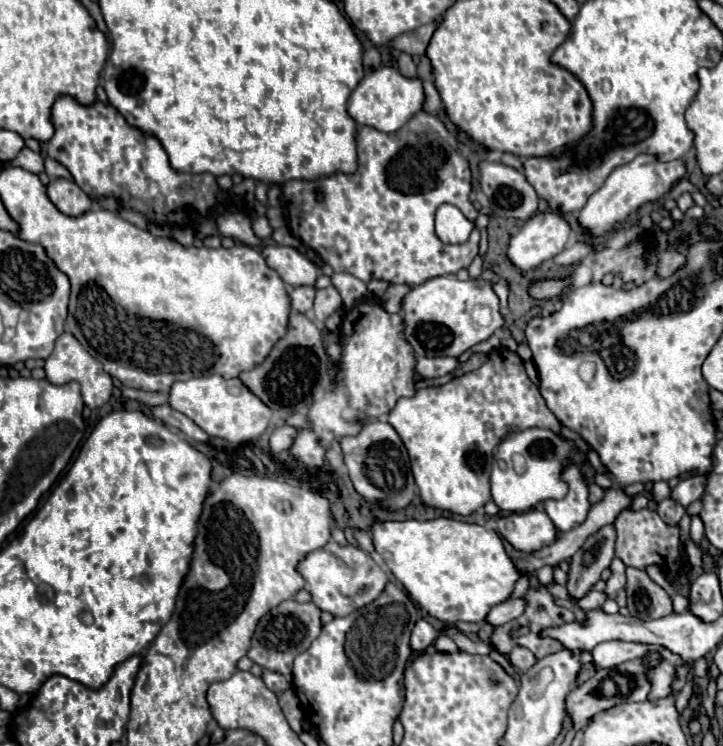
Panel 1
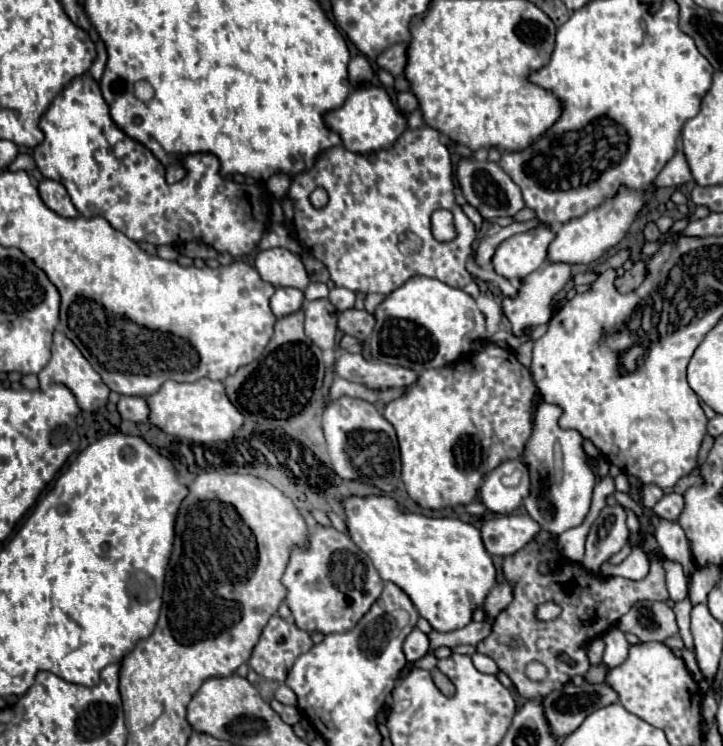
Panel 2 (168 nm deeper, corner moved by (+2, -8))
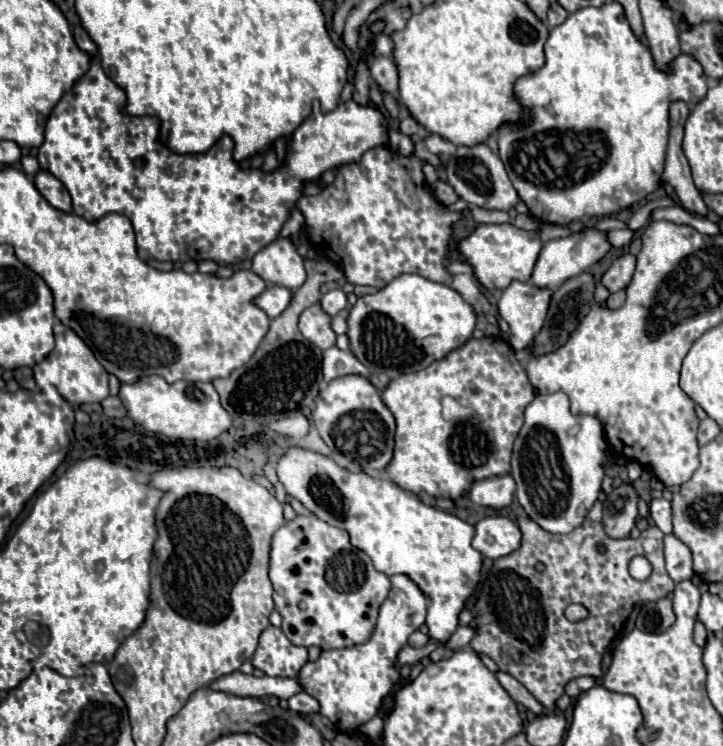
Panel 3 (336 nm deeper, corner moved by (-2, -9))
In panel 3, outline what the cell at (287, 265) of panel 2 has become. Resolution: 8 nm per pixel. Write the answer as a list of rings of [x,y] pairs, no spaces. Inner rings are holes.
[[[278,238],[262,248],[252,258],[252,270],[266,282],[286,286],[290,290],[300,288],[306,282],[304,258],[288,238]]]

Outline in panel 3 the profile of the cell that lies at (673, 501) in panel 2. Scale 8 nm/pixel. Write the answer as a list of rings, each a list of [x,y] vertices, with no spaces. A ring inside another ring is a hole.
[[[666,498],[650,502],[650,518],[664,534],[672,532],[672,504]]]

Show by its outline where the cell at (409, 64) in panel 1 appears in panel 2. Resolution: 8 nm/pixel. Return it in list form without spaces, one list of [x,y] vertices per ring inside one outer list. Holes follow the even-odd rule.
[[[410,91],[400,93],[398,95],[398,109],[404,117],[408,117],[412,111],[416,111],[418,109],[418,99],[414,97],[414,93],[410,93]]]

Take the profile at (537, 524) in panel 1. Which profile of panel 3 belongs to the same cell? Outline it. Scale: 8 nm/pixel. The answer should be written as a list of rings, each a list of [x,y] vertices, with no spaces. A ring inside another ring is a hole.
[[[490,516],[476,524],[476,536],[472,546],[486,558],[502,558],[518,550],[522,544],[522,532],[518,524],[506,516]]]

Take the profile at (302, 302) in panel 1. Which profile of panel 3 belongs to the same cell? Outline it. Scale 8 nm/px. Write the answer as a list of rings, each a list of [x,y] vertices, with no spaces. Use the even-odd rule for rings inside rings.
[[[268,286],[258,298],[256,298],[256,304],[270,316],[270,318],[274,318],[274,316],[280,316],[286,308],[288,308],[288,304],[290,304],[290,296],[292,296],[292,292],[288,290],[288,288],[282,288],[282,286]]]

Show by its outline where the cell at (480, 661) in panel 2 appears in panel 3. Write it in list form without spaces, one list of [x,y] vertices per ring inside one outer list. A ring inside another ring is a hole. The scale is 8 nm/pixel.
[[[498,670],[498,672],[496,672],[496,678],[498,678],[498,682],[502,684],[502,688],[504,688],[516,702],[524,704],[528,710],[532,710],[534,714],[540,714],[540,712],[544,710],[544,706],[542,706],[540,702],[536,702],[536,700],[532,698],[532,694],[530,694],[516,678],[512,678],[508,672]]]

